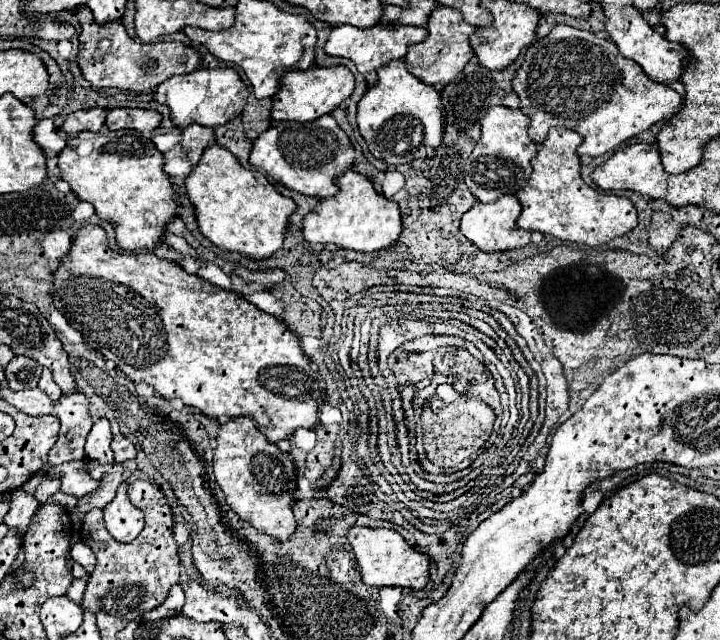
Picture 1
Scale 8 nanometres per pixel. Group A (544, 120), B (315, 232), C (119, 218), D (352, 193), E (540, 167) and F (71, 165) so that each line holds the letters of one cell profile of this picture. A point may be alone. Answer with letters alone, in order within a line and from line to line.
A
B D
C F
E

